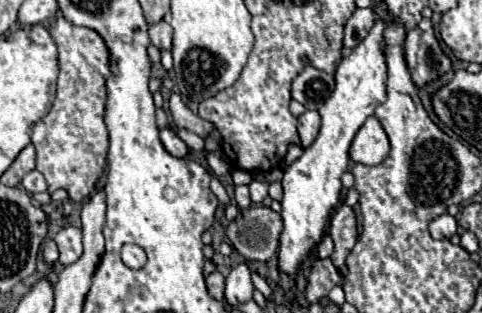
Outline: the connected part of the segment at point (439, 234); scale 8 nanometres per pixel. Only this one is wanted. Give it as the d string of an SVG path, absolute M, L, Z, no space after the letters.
M442 214L430 222L430 232L434 238L450 238L458 232L458 222L450 214Z

